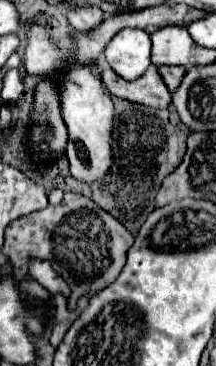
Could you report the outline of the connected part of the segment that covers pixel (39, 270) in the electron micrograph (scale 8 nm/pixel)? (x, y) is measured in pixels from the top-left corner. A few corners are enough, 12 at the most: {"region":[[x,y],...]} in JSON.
{"region":[[29,261],[29,277],[49,291],[71,295],[69,285],[53,271],[49,261]]}

